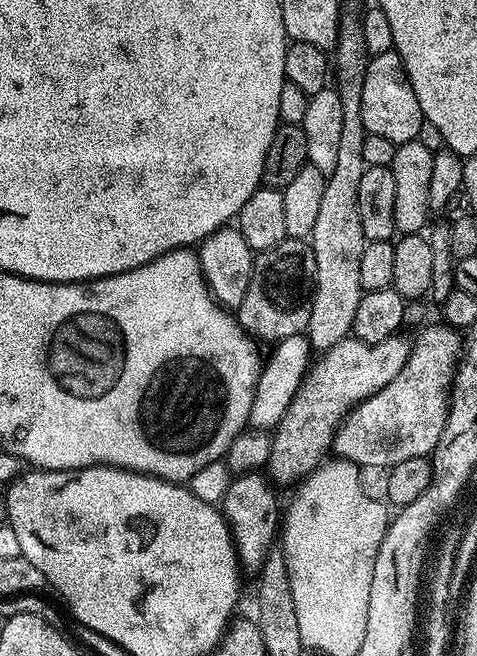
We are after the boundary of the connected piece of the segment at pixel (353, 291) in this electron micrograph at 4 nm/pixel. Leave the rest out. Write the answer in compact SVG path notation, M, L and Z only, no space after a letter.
M341 15L340 33L334 49L334 87L342 98L342 138L338 141L334 170L326 177L326 190L322 190L318 218L314 221L310 237L316 279L312 285L310 322L306 335L311 347L320 354L330 350L330 346L338 346L338 342L349 339L354 313L365 293L362 281L358 279L362 250L366 243L362 222L358 222L358 182L362 182L366 167L362 158L362 142L366 135L362 122L362 82L366 78L369 59L366 38L362 38L361 17Z

